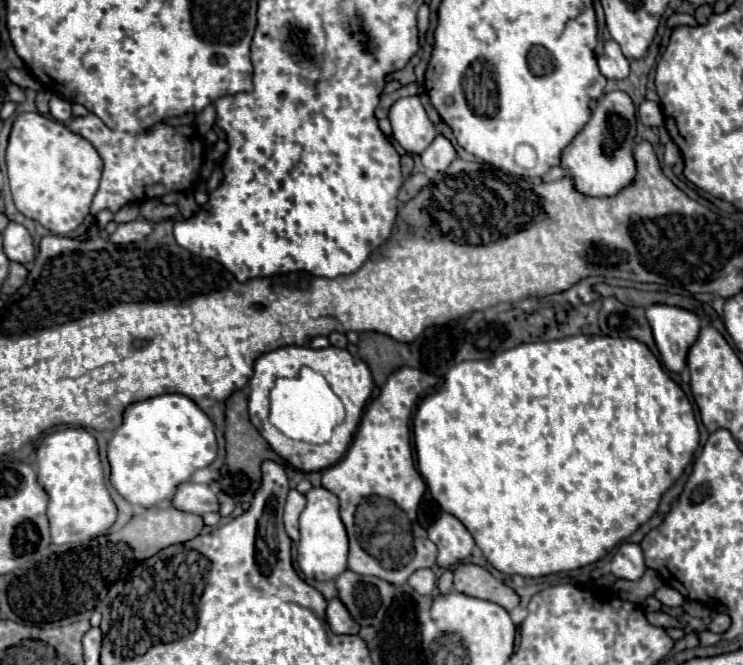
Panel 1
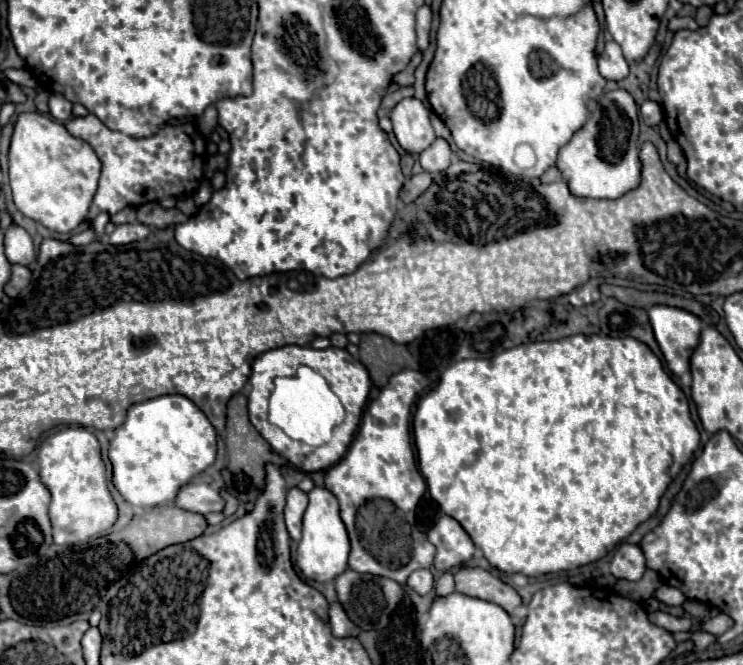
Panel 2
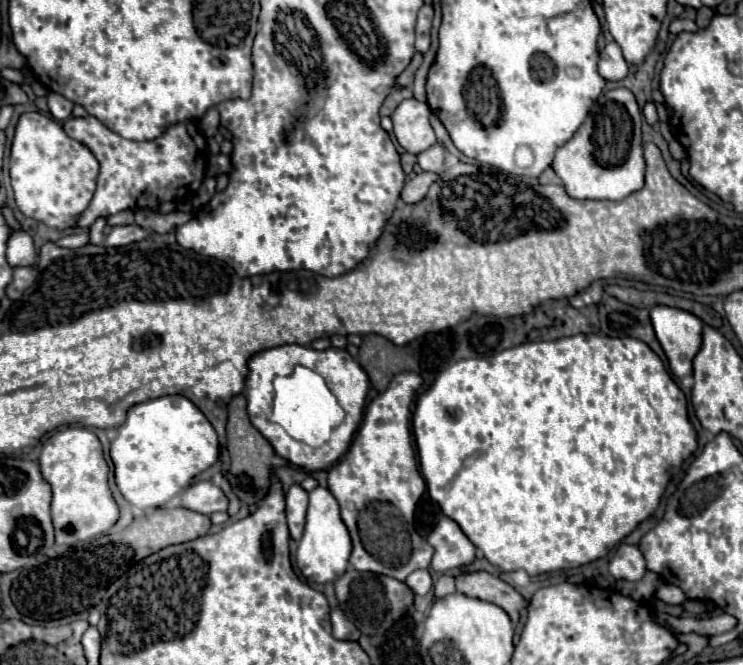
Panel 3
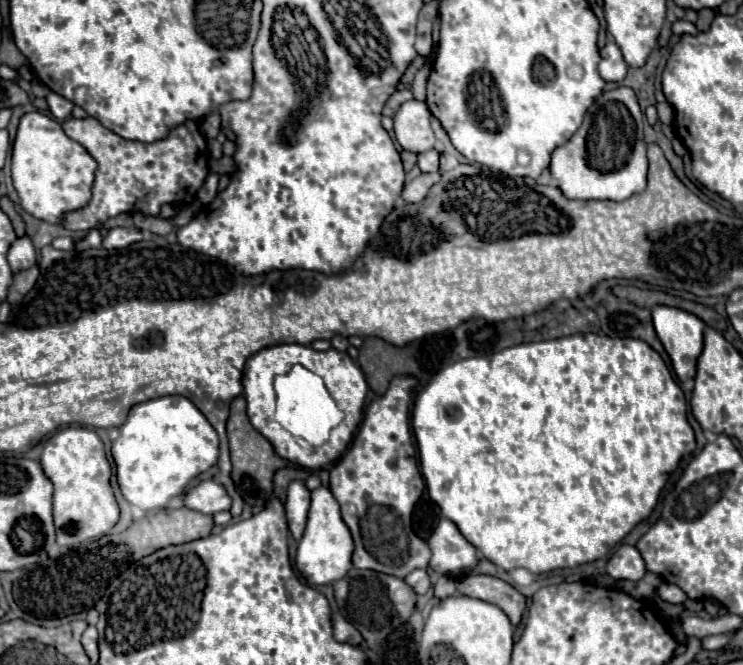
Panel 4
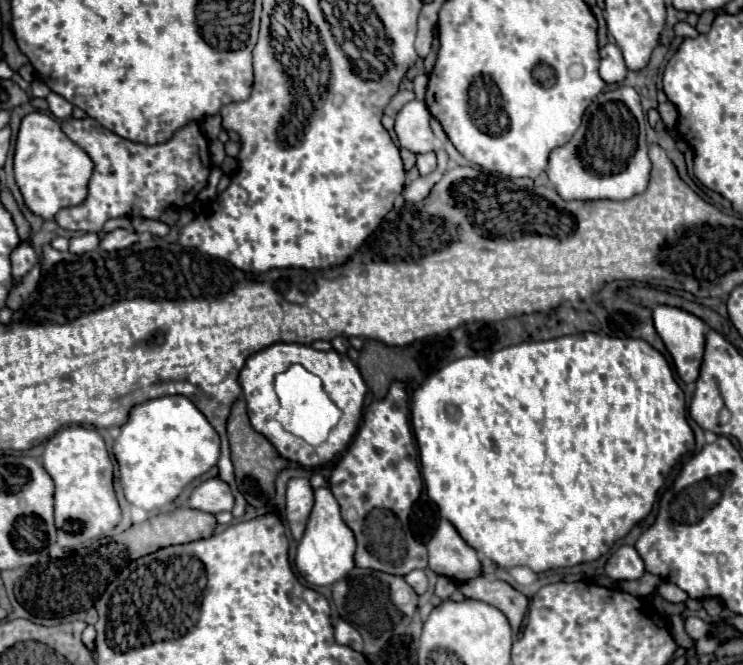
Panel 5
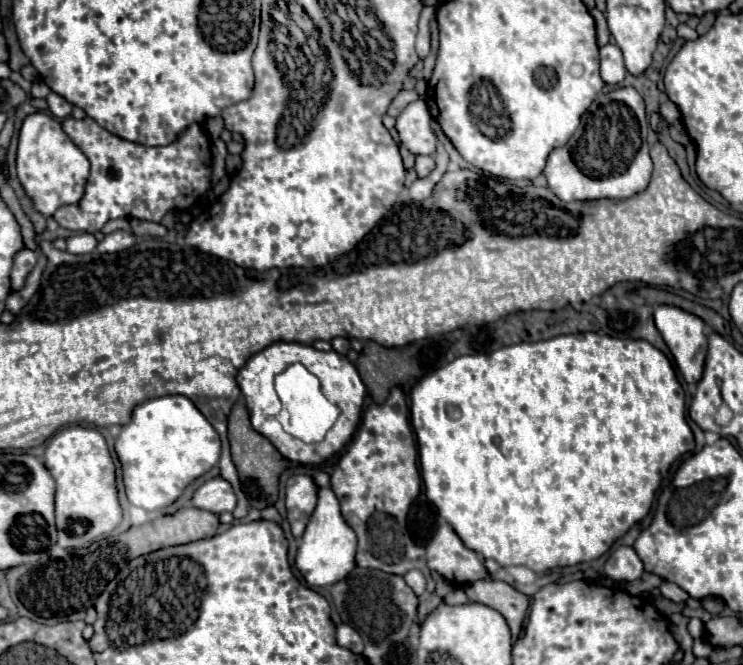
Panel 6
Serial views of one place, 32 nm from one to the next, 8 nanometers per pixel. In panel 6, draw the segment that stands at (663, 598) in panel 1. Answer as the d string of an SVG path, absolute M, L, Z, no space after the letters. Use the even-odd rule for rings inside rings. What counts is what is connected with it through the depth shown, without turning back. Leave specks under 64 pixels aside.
M662 582L660 592L662 592L662 596L666 596L666 598L672 600L672 602L686 602L686 600L690 598L688 592L684 592L680 586L676 586L676 584L672 584L672 582Z

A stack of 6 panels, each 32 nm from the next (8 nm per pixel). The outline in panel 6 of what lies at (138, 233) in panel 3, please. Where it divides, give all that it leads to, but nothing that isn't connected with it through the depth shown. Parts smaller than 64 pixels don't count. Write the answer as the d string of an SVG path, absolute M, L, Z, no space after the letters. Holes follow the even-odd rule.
M118 230L118 232L104 236L104 240L98 242L96 250L104 252L104 254L114 254L114 252L122 252L124 248L130 248L134 242L136 242L136 236L132 232Z

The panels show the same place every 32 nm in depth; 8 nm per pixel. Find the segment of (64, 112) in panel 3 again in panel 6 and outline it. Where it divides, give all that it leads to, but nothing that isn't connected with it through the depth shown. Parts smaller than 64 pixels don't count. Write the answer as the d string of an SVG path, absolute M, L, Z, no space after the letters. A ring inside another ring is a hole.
M50 92L46 100L48 100L48 106L50 106L50 112L52 112L56 118L64 120L66 116L70 116L70 112L72 112L72 104L68 104L60 94Z

